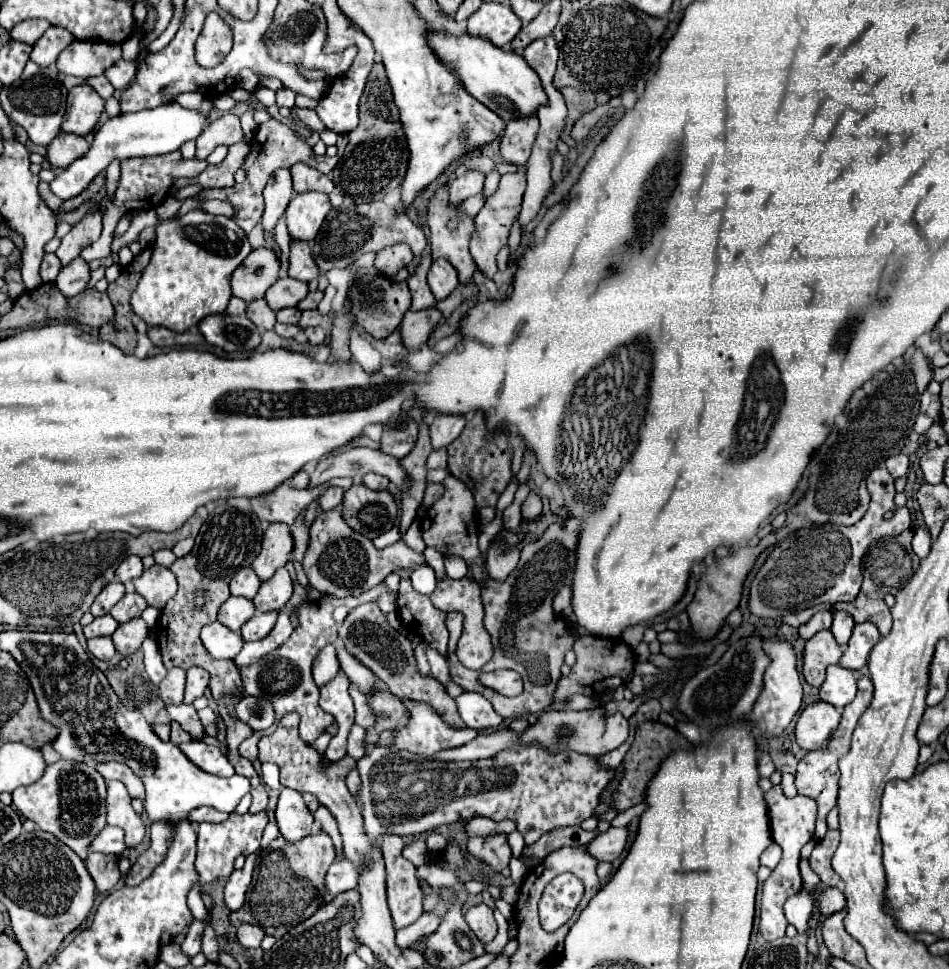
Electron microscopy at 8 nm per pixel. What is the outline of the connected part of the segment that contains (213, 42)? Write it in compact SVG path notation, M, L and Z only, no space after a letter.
M212 12L196 40L196 62L205 68L216 67L230 52L232 45L230 27L217 13Z

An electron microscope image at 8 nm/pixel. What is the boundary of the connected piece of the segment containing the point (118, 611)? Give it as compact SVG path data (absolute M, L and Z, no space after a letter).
M128 592L128 594L124 594L124 598L110 610L110 614L112 614L118 622L128 622L128 620L132 620L132 618L138 618L138 616L144 612L146 606L148 606L148 602L146 602L140 594Z

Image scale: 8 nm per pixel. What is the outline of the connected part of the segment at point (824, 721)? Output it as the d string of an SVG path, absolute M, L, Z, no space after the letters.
M816 702L804 708L796 722L796 740L804 750L826 748L836 732L840 714L832 704Z

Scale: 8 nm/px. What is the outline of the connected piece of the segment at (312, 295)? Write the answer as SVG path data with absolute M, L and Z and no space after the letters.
M316 290L316 292L308 292L308 296L298 304L298 308L300 308L300 310L316 308L316 306L320 304L320 300L322 300L322 292L320 292L320 290Z

